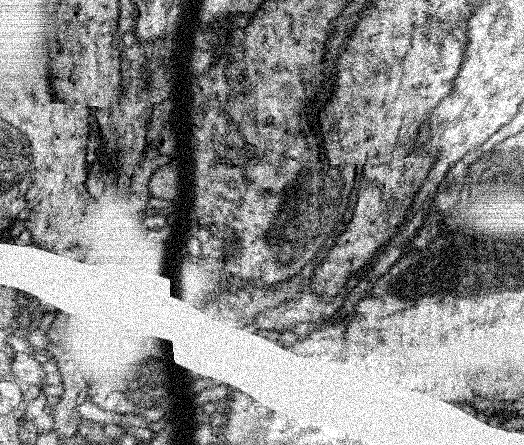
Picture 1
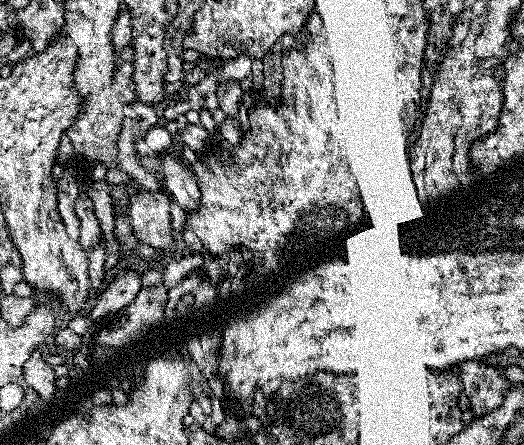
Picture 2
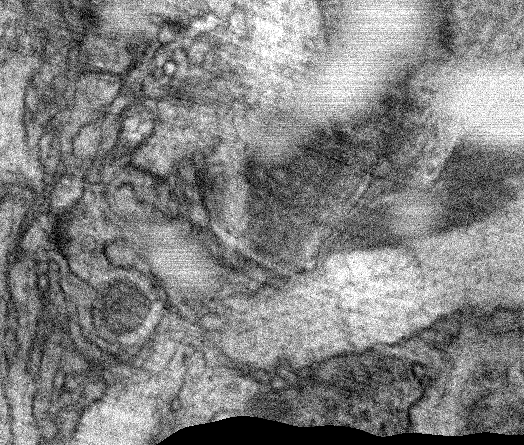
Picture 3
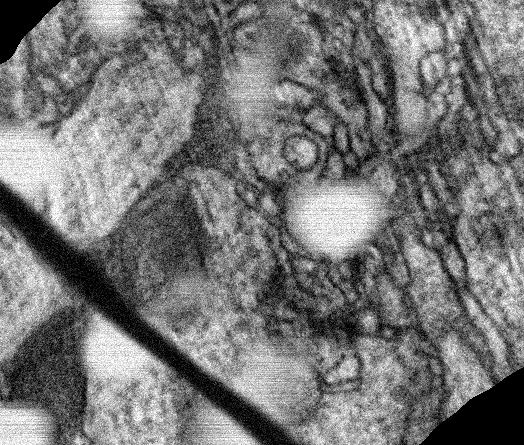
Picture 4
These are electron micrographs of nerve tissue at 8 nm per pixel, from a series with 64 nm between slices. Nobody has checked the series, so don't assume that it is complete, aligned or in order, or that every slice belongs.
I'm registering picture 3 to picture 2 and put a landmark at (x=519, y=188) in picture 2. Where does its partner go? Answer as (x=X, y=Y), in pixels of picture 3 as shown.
(x=482, y=164)

